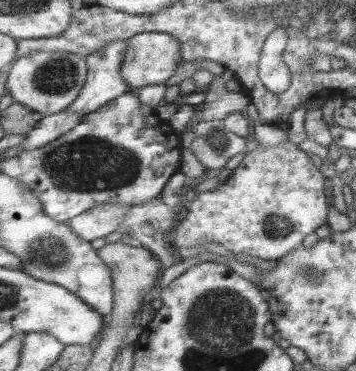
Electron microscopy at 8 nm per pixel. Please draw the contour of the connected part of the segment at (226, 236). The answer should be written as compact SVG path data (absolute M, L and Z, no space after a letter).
M289 141L277 146L266 147L258 144L257 148L250 153L247 153L240 166L236 169L236 173L232 178L222 186L215 188L209 192L205 192L198 195L196 201L192 204L189 213L183 217L183 221L176 227L177 237L174 243L174 249L180 250L191 247L202 247L208 243L219 243L229 251L237 255L246 254L253 257L265 259L267 261L278 261L285 256L288 256L293 250L302 248L305 244L305 238L313 232L317 232L325 224L328 224L330 220L330 213L332 207L330 206L330 200L328 199L328 192L326 191L326 177L321 172L321 167L317 166L315 162L309 156L309 152L301 150L301 146L295 142Z

